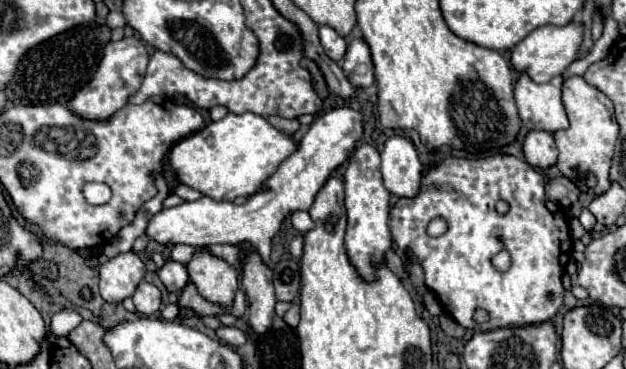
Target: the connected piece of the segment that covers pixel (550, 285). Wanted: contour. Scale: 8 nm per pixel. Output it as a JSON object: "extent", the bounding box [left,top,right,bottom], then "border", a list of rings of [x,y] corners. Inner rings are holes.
{"extent":[391,155,573,331],"border":[[[493,155],[477,161],[449,157],[441,163],[439,169],[429,169],[429,173],[425,173],[417,197],[399,199],[391,209],[391,233],[397,249],[403,253],[405,249],[413,251],[413,255],[425,269],[427,287],[437,295],[443,309],[461,327],[475,331],[491,331],[507,325],[545,323],[561,307],[565,293],[561,285],[561,275],[573,249],[565,209],[545,198],[543,187],[543,173],[513,155]],[[499,199],[511,205],[507,215],[499,215],[495,211],[495,203]],[[435,217],[445,217],[449,221],[449,229],[441,237],[427,235],[427,225]],[[497,235],[503,235],[503,243],[497,241]],[[501,249],[507,249],[513,259],[511,269],[505,273],[499,273],[491,265],[491,259]],[[475,309],[485,309],[489,313],[489,321],[477,325],[473,321]]]}

